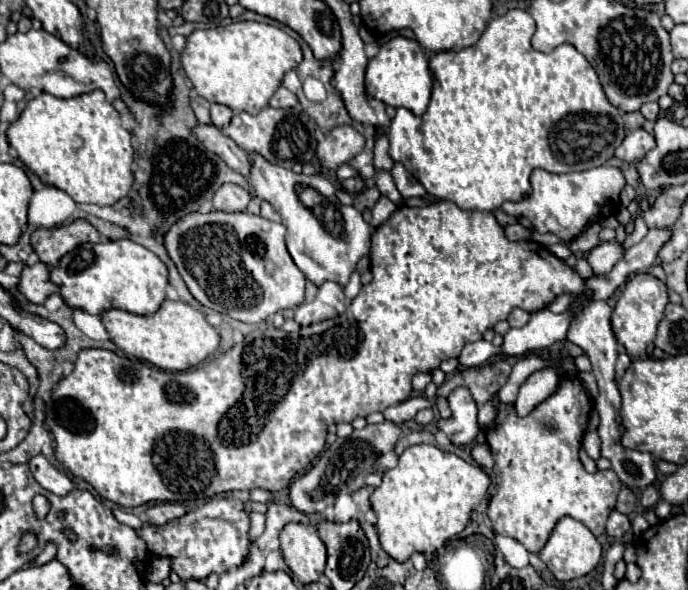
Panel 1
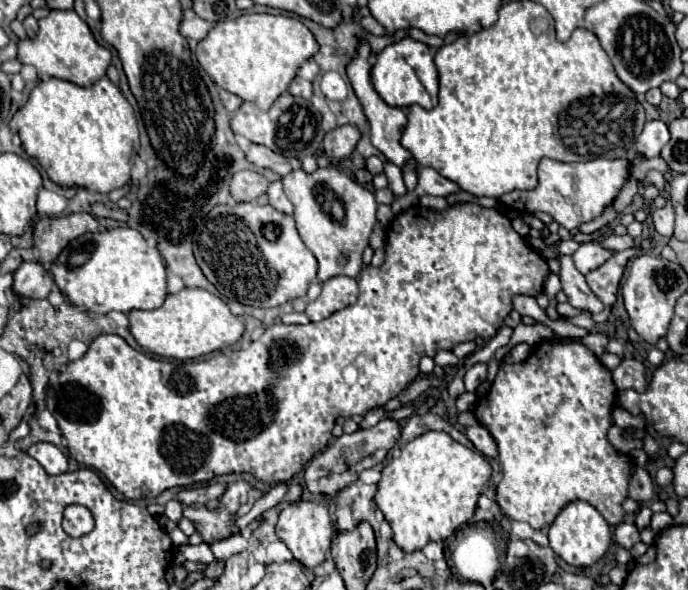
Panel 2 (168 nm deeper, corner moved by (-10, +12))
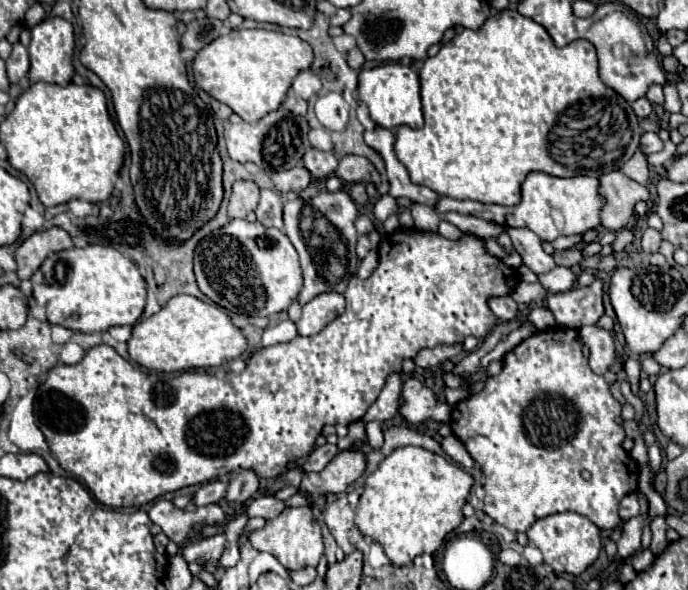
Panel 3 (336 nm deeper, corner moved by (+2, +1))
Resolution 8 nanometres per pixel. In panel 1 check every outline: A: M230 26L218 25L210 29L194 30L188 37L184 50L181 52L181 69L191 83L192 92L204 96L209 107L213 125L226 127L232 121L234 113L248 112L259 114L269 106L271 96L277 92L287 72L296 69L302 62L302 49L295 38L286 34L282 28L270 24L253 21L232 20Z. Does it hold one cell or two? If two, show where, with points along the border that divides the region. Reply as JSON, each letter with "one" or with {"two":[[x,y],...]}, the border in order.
{"A":{"two":[[208,104],[211,102],[221,103],[227,105],[234,112]]}}

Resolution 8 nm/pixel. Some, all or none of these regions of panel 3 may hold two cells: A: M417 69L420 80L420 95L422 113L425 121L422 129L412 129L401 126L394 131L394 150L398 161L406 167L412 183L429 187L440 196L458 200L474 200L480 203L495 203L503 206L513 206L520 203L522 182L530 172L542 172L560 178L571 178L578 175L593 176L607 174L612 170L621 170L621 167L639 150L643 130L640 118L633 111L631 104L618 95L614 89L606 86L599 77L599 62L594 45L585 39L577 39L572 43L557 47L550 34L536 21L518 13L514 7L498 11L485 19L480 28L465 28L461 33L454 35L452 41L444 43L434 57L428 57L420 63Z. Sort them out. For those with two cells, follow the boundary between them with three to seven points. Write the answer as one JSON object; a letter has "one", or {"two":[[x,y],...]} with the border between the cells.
{"A":"one"}

